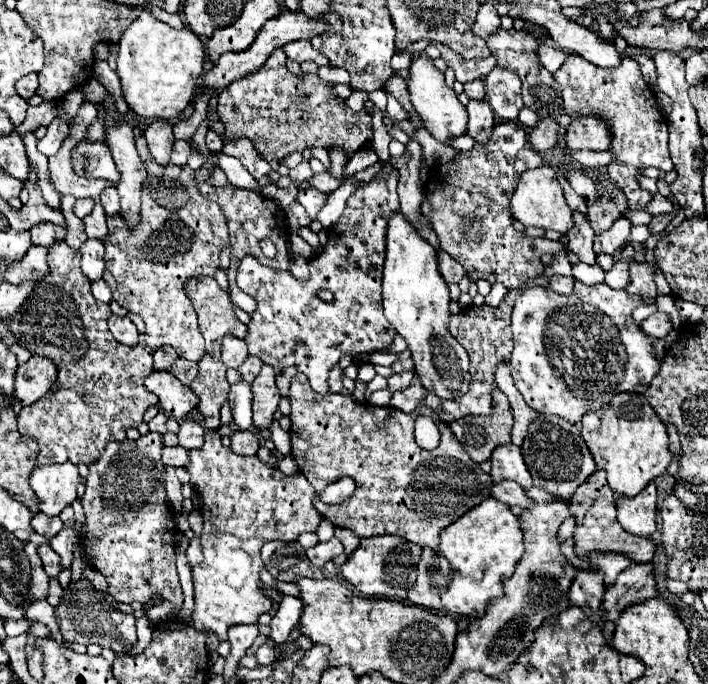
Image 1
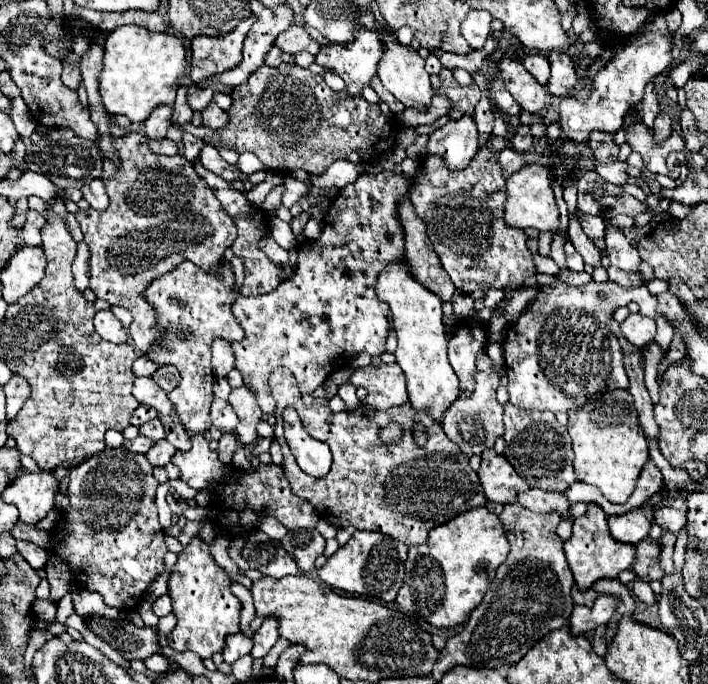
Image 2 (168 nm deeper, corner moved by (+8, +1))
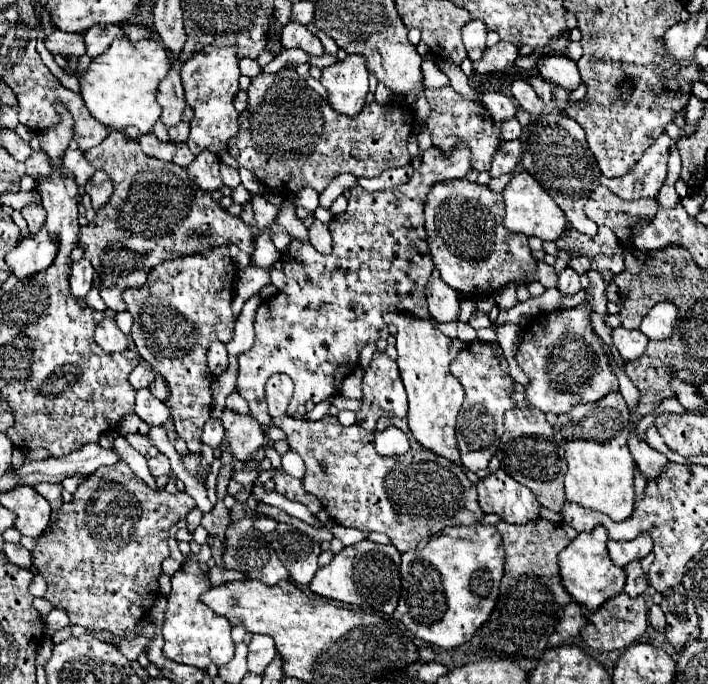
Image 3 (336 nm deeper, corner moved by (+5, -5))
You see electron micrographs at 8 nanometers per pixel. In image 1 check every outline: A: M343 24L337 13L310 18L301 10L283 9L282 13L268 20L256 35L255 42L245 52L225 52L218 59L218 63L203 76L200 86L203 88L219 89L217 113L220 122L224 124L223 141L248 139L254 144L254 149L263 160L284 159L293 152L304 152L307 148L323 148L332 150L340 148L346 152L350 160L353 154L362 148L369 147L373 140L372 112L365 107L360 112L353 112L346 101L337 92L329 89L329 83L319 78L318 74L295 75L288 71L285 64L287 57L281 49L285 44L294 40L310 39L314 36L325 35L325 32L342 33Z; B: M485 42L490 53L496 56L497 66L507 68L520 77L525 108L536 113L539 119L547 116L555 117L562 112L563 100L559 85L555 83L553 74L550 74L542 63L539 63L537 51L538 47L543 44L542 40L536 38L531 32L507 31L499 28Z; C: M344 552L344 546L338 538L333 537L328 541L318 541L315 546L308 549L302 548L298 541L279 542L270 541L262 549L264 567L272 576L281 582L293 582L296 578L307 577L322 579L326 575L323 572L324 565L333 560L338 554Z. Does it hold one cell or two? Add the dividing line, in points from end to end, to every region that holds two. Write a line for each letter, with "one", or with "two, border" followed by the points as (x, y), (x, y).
A: two, border (280, 49), (276, 48), (259, 68), (242, 78), (232, 81), (220, 90)
B: one
C: two, border (305, 549), (306, 557), (322, 569)

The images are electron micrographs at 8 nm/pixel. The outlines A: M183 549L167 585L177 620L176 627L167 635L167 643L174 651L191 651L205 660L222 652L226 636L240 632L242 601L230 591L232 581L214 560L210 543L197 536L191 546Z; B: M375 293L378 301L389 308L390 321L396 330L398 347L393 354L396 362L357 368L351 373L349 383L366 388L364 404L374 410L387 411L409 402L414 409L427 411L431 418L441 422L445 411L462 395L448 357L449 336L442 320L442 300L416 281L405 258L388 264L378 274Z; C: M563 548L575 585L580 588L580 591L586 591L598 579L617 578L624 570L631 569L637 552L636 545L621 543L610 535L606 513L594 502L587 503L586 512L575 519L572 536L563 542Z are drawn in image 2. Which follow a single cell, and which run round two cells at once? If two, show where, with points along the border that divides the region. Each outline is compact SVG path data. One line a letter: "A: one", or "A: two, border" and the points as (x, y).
A: one
B: two, border (394, 362), (401, 368), (409, 401)
C: one

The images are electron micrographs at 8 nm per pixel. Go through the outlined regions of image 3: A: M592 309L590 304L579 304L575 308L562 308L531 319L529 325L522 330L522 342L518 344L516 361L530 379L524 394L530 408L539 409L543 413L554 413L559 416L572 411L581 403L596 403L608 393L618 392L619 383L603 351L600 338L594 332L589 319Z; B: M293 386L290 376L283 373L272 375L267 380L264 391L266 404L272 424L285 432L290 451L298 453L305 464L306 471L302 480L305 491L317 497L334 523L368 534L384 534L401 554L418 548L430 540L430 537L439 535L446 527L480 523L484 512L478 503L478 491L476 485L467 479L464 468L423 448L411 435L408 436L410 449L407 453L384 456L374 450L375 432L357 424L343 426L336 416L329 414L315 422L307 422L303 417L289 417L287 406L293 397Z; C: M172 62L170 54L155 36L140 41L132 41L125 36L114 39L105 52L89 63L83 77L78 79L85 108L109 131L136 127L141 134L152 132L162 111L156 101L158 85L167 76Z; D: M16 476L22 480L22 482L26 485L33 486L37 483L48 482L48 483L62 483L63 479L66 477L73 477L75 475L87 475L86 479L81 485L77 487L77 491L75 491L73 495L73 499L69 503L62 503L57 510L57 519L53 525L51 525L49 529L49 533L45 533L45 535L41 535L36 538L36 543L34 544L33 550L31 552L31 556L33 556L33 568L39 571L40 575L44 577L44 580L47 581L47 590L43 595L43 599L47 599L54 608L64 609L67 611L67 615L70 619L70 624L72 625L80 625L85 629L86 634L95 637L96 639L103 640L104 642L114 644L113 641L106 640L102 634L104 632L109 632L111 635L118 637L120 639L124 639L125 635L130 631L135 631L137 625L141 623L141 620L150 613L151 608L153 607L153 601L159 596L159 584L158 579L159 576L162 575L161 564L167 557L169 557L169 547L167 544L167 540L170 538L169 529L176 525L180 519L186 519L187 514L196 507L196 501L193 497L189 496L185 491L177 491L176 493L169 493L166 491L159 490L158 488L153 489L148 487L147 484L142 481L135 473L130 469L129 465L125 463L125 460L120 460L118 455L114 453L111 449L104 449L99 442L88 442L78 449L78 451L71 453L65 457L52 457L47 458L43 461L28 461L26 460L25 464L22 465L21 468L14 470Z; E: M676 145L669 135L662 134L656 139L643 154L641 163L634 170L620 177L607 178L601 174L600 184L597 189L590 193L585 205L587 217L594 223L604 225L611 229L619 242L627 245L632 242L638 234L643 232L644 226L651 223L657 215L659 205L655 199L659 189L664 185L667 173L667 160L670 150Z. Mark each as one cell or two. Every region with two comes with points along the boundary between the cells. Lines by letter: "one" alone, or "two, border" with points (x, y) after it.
A: one
B: one
C: one
D: two, border (120, 460), (112, 464), (98, 466), (87, 476)
E: two, border (600, 185), (604, 185), (612, 192), (626, 199), (654, 198)

